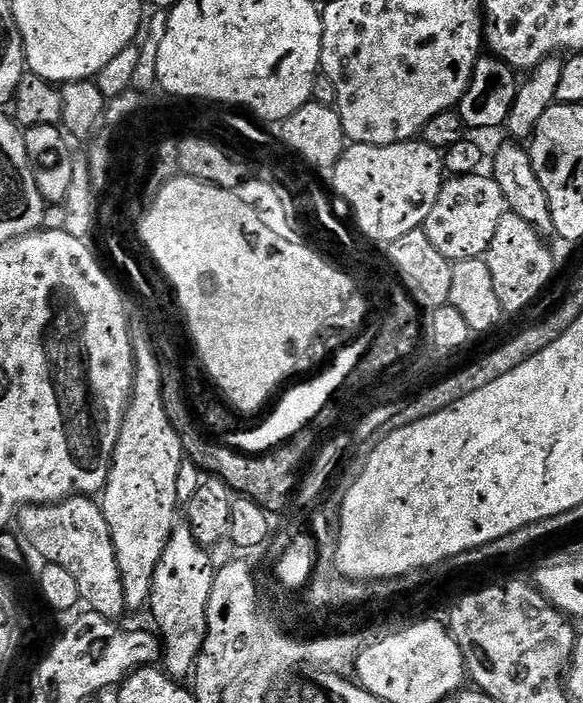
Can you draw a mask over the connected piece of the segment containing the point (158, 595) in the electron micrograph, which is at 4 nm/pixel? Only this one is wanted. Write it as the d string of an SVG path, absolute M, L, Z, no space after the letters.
M177 523L170 538L166 542L166 550L162 550L162 558L154 570L152 579L152 593L148 599L152 616L156 619L159 635L162 637L163 659L162 668L173 678L191 677L196 667L196 659L202 650L204 639L208 633L208 603L210 590L214 586L217 569L211 568L212 560L209 549L203 548L190 534L187 523Z

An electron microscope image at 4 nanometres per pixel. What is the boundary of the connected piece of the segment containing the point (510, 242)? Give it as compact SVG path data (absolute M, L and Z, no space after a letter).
M507 211L499 220L498 230L494 230L494 242L490 242L484 259L493 279L494 290L497 291L498 302L506 314L522 311L553 278L556 264L548 247L534 226L518 218L518 214Z

